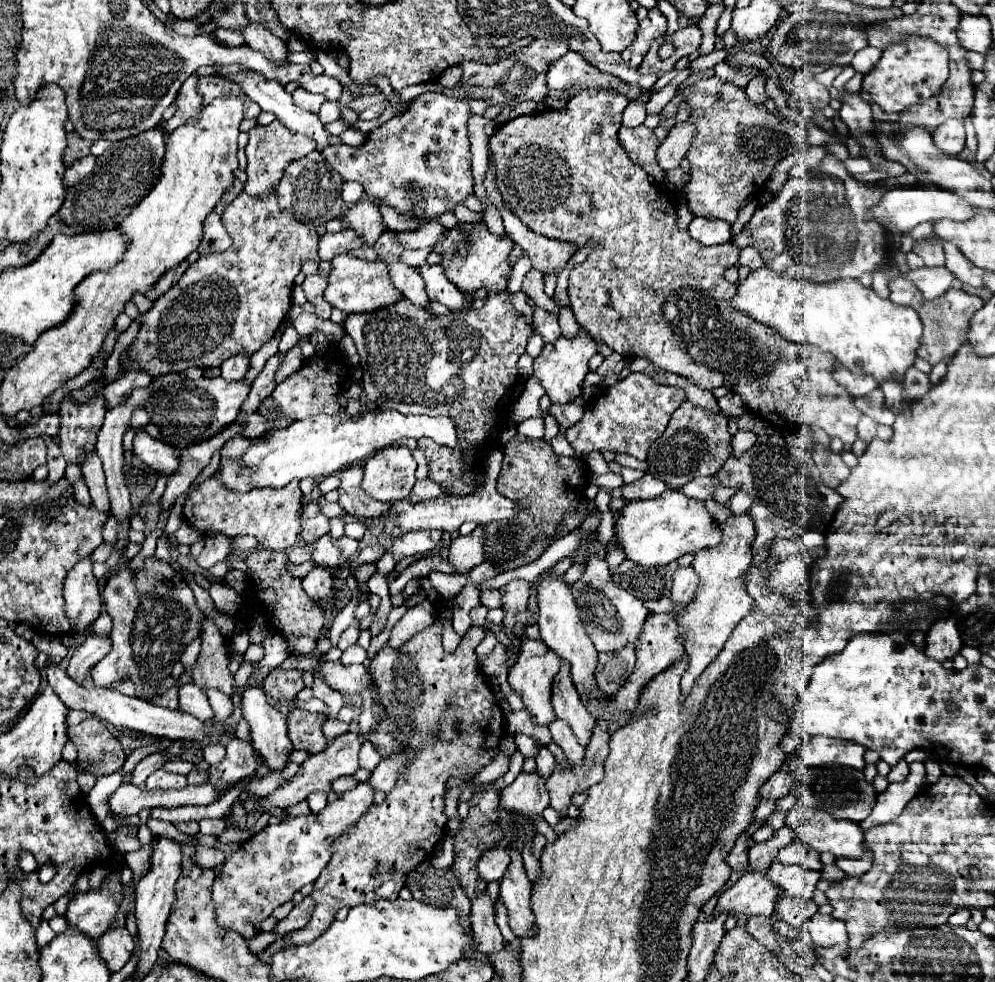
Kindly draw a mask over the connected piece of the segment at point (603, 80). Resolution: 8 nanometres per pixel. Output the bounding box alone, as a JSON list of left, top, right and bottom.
[546,51,652,101]

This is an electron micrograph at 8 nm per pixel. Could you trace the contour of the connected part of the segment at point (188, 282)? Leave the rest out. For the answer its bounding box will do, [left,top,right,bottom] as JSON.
[120,193,320,377]

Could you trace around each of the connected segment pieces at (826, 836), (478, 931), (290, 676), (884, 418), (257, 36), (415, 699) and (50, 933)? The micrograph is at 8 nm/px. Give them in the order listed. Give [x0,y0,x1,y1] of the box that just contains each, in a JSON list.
[[786,805,864,859],[470,893,504,955],[264,669,302,701],[860,387,894,425],[244,23,288,63],[260,621,504,963],[36,919,55,950]]

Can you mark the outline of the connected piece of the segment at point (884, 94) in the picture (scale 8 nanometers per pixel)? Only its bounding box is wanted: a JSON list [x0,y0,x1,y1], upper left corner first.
[862,35,948,113]

